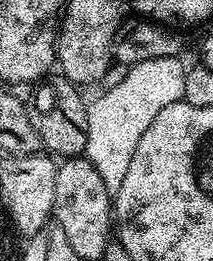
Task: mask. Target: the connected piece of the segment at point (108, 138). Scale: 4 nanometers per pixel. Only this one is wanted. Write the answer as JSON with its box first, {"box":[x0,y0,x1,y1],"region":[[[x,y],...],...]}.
{"box":[85,55,188,193],"region":[[[170,55],[132,63],[127,67],[125,81],[99,93],[89,103],[85,158],[93,164],[97,173],[101,173],[108,191],[114,193],[121,189],[121,181],[125,181],[125,173],[129,173],[129,161],[133,161],[133,153],[141,137],[145,137],[145,129],[153,125],[163,109],[182,100],[188,68],[183,67],[181,60]]]}

